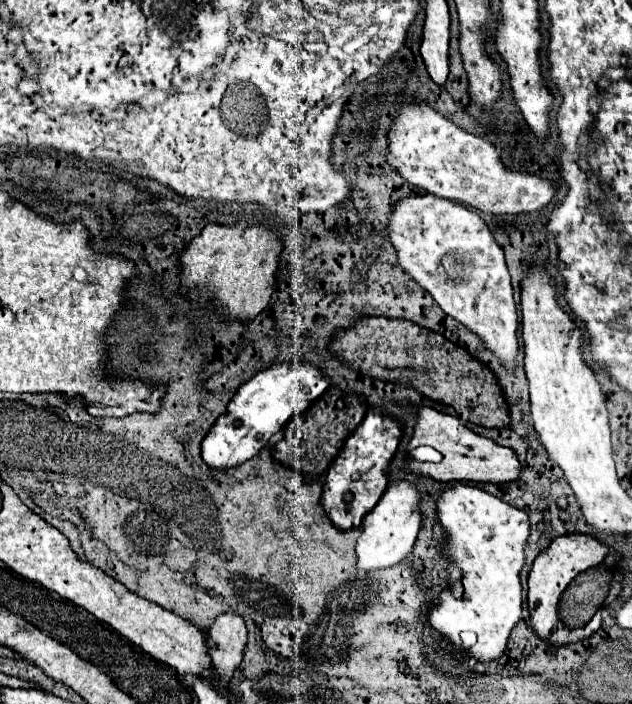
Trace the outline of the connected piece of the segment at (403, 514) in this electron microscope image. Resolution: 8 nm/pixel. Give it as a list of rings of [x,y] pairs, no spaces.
[[[395,480],[387,486],[375,508],[363,518],[363,534],[357,540],[357,566],[361,570],[387,568],[407,558],[415,546],[421,530],[421,490],[417,484],[407,480]]]

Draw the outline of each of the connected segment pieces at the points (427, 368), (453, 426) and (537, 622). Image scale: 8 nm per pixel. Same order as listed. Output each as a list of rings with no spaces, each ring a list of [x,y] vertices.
[[[383,316],[363,318],[357,326],[339,330],[331,350],[355,372],[415,386],[425,396],[455,408],[463,422],[473,422],[485,428],[507,428],[511,424],[503,388],[489,366],[475,360],[463,346],[409,320],[389,320]]]
[[[419,408],[419,422],[415,426],[415,434],[409,442],[409,448],[417,446],[431,446],[443,454],[443,462],[429,464],[429,462],[415,462],[409,464],[409,470],[415,474],[431,476],[439,482],[491,482],[491,484],[505,484],[513,482],[521,476],[521,462],[511,448],[499,446],[489,438],[483,438],[471,432],[459,418],[437,412],[433,408]]]
[[[565,534],[551,542],[551,546],[537,556],[529,574],[529,612],[531,612],[531,626],[541,638],[549,638],[555,626],[559,624],[559,598],[569,582],[581,574],[583,570],[603,564],[605,556],[613,552],[609,546],[593,538],[591,534]]]

